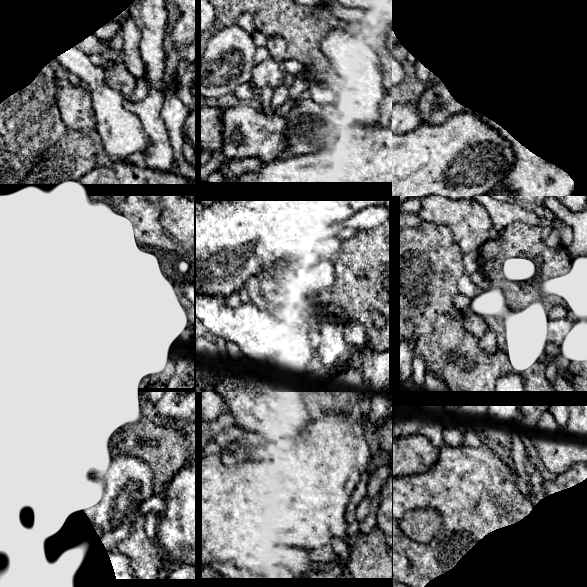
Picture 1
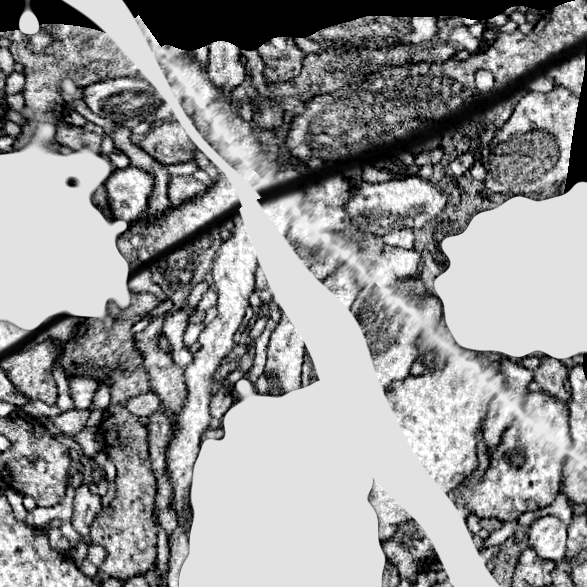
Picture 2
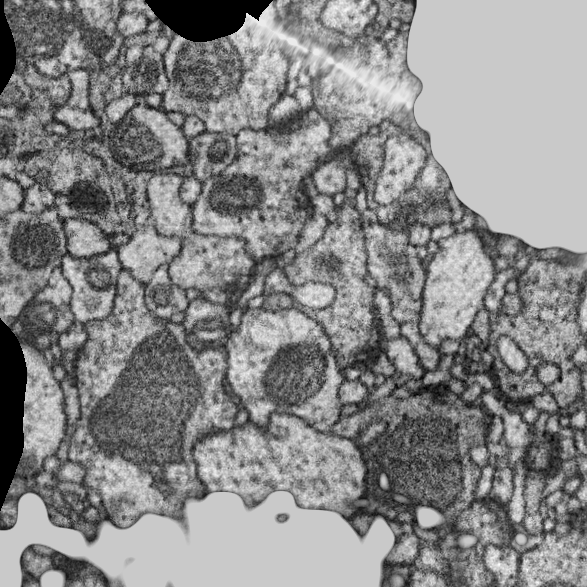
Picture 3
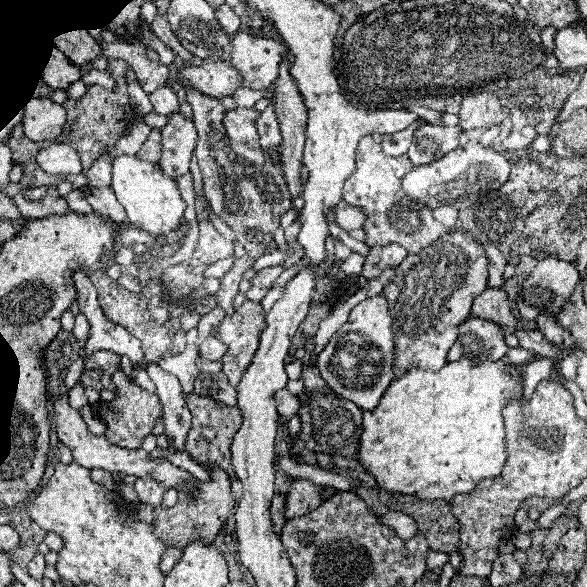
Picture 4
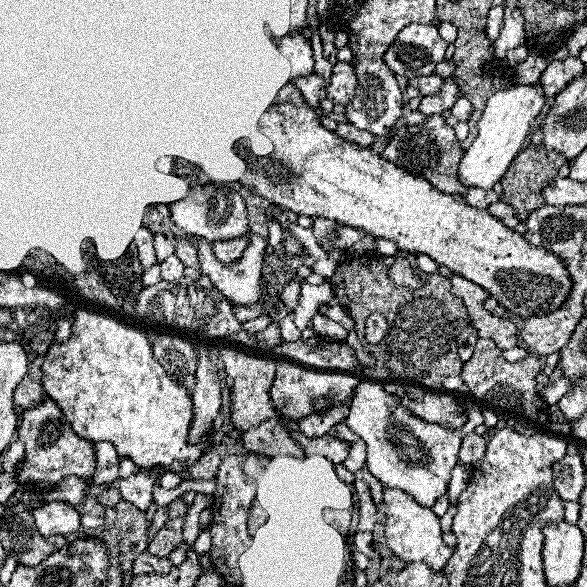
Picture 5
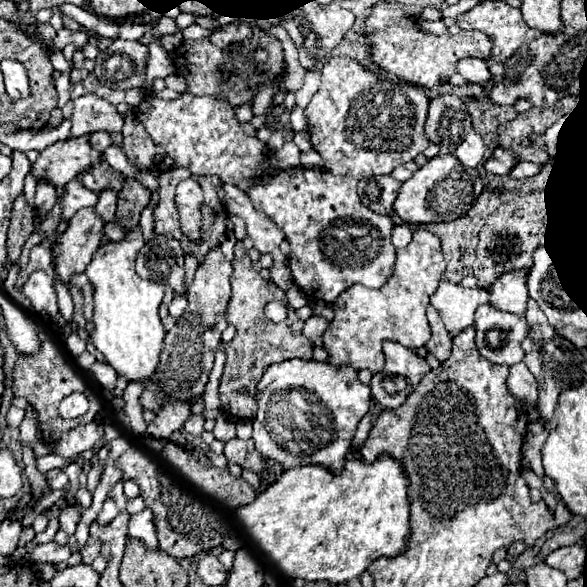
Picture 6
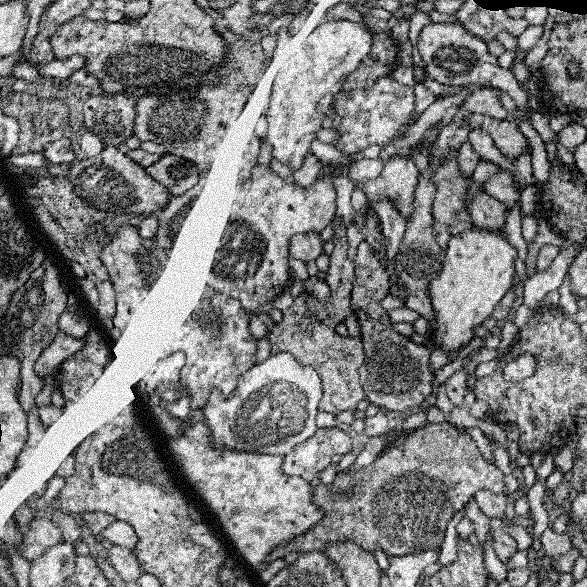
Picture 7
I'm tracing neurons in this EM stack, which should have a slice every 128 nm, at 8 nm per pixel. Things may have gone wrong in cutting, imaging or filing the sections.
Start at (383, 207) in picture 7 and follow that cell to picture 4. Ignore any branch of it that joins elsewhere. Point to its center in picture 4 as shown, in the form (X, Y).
(268, 127)

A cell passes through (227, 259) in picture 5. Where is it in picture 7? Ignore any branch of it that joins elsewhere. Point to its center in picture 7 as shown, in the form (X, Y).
(306, 247)

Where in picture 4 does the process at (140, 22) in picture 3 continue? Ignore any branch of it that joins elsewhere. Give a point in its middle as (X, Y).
(572, 48)

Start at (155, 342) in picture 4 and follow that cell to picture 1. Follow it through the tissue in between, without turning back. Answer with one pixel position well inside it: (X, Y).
(471, 223)

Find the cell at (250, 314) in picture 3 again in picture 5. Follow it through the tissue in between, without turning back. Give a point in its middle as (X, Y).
(239, 281)

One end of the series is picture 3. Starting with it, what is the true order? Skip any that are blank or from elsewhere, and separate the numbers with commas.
3, 6, 7, 4, 2, 1, 5

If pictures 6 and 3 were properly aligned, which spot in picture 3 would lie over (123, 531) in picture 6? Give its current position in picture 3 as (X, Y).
(497, 493)

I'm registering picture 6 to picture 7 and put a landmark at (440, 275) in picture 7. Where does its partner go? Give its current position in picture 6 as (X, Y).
(142, 277)

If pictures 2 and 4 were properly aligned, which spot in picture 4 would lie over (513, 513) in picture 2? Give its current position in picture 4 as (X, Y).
(554, 492)

